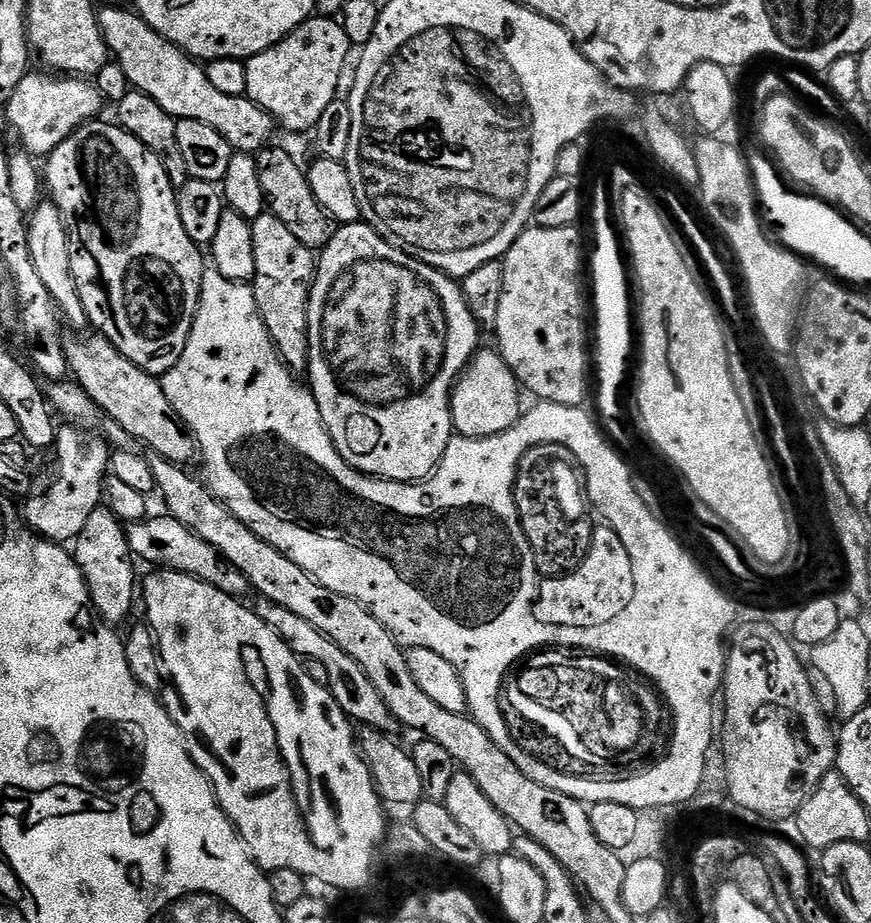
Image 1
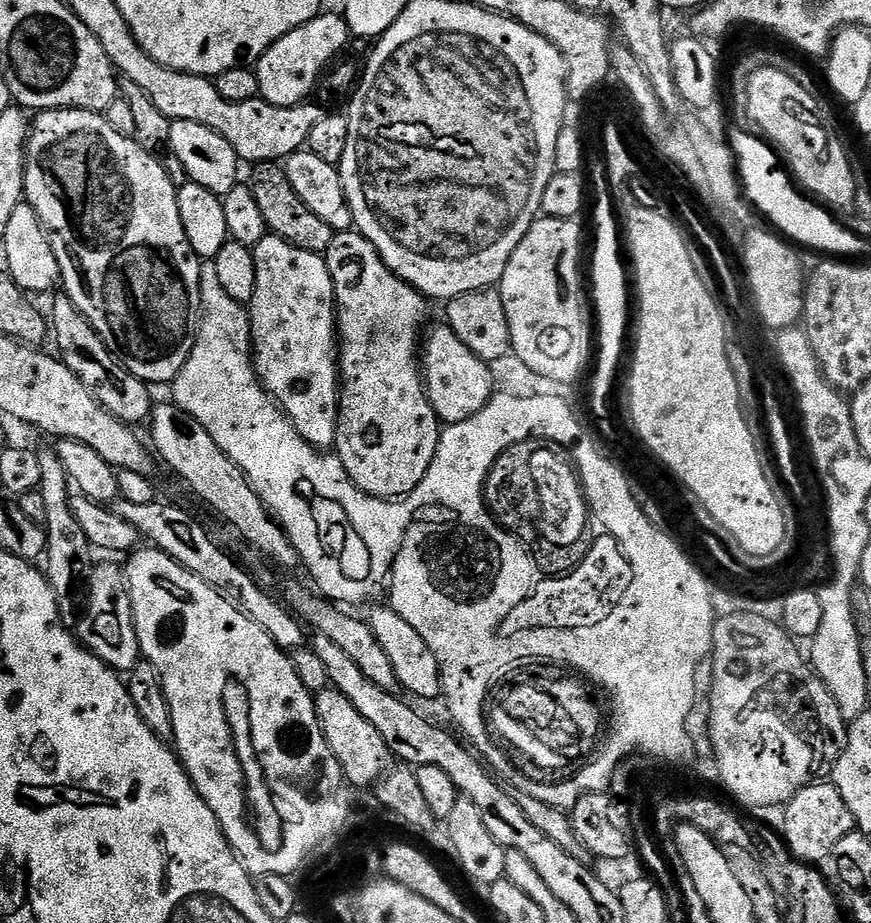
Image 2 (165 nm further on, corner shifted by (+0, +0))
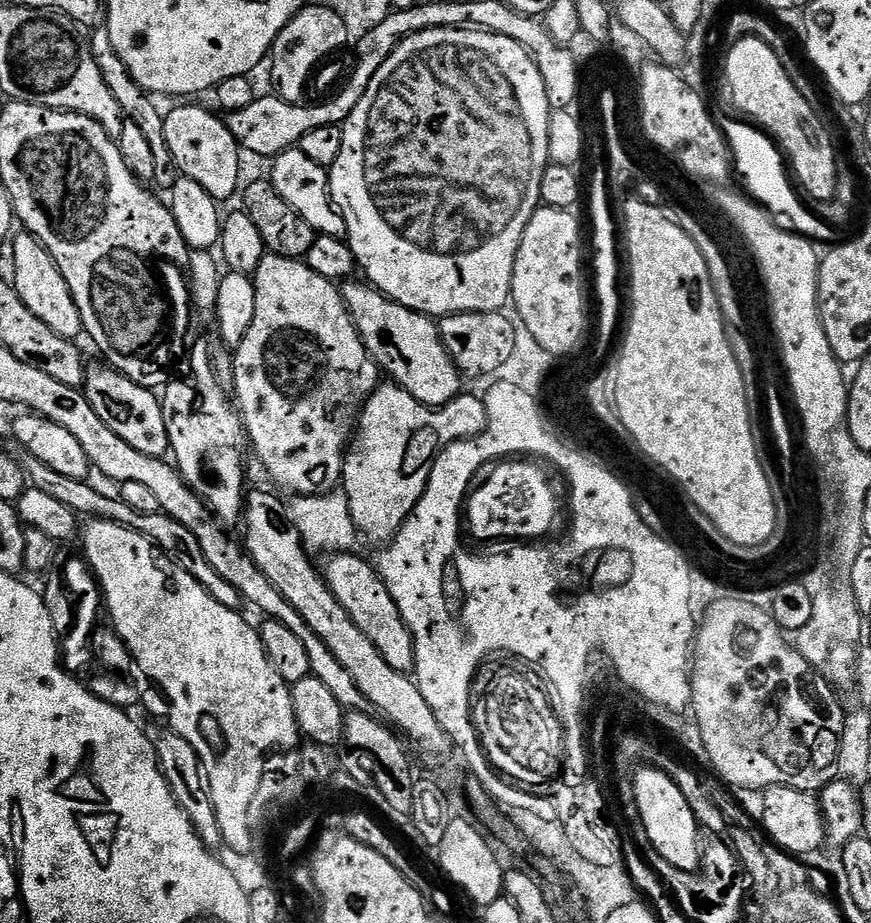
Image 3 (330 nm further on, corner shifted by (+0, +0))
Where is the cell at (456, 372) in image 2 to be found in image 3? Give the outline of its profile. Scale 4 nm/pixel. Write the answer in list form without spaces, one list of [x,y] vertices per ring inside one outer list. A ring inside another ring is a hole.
[[[367,282],[352,283],[343,285],[344,305],[381,373],[391,383],[399,384],[411,396],[418,398],[418,402],[427,408],[439,410],[453,403],[460,392],[462,377],[442,342],[437,321],[423,312],[415,312],[389,300],[383,292],[377,292]]]

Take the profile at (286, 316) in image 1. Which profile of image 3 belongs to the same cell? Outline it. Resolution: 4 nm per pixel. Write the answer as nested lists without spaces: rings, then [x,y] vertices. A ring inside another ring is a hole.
[[[266,254],[254,274],[256,281],[256,301],[254,302],[254,322],[250,322],[250,330],[246,330],[246,338],[234,350],[232,362],[231,387],[236,388],[234,392],[234,404],[240,413],[240,419],[244,421],[244,430],[247,443],[256,451],[269,476],[286,491],[296,496],[327,496],[328,493],[337,491],[344,475],[344,457],[346,449],[354,435],[354,429],[360,419],[360,411],[364,403],[372,396],[372,391],[381,383],[382,373],[372,361],[367,346],[362,342],[358,334],[356,324],[348,308],[344,305],[344,297],[341,289],[331,280],[327,280],[322,274],[318,274],[304,260],[291,260]]]

